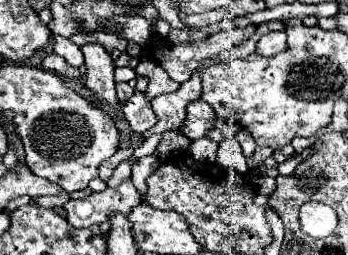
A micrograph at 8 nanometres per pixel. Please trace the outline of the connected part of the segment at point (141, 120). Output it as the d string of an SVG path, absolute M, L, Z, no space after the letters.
M134 90L132 98L124 104L124 116L134 132L148 132L158 120L146 92Z

